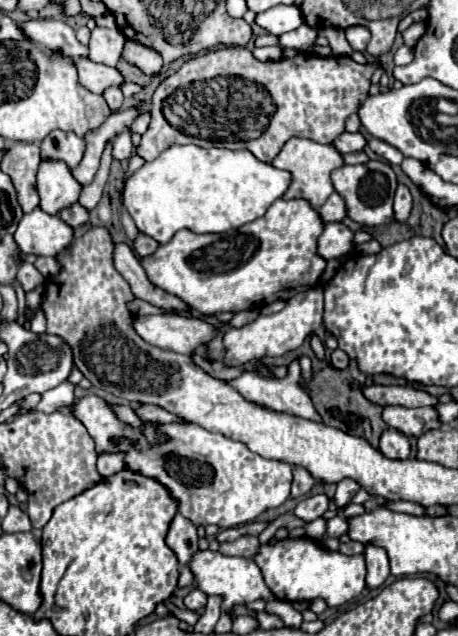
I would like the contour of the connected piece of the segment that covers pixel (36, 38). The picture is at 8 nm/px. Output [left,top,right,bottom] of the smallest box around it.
[18,18,88,58]

